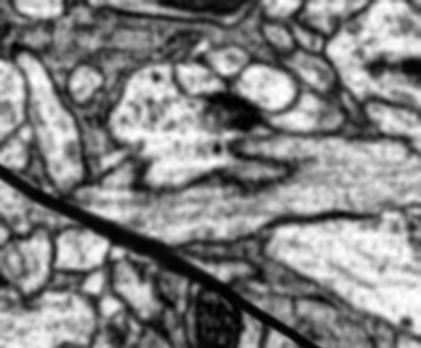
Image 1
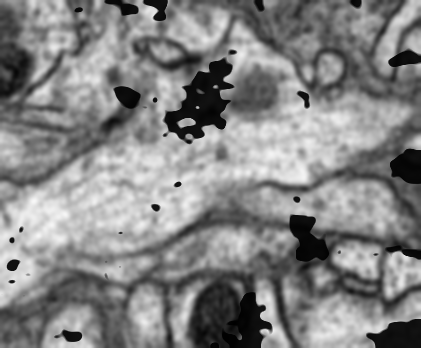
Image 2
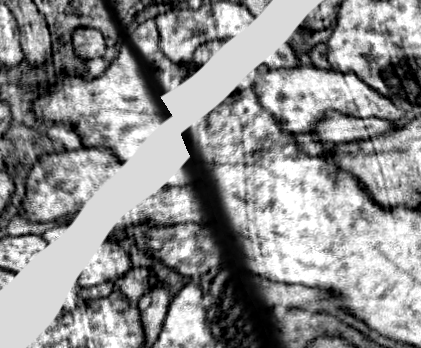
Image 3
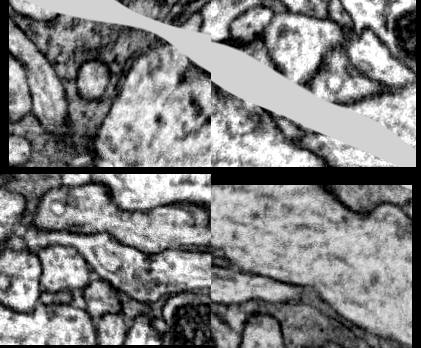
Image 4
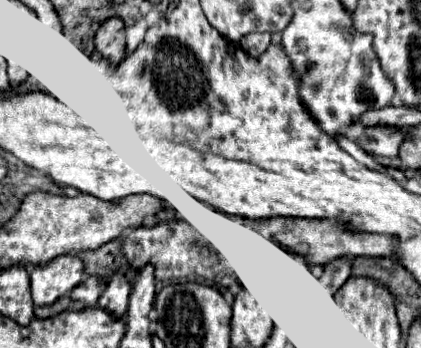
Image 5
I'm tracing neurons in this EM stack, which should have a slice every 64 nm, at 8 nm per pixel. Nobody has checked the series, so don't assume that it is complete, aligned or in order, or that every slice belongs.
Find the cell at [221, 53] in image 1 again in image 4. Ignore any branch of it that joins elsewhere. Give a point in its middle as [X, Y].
[250, 25]

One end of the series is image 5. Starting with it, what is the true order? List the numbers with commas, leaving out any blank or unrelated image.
5, 2, 3, 4, 1

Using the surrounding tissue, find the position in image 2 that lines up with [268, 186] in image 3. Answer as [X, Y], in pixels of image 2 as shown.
[138, 168]

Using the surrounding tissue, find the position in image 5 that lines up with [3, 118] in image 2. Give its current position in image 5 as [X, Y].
[420, 119]

